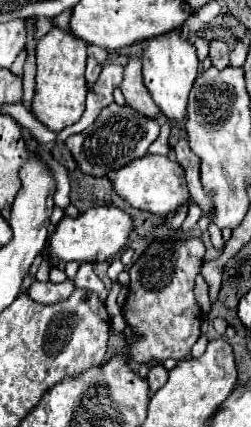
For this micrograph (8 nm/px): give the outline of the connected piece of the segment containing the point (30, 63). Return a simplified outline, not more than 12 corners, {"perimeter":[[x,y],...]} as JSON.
{"perimeter":[[34,20],[28,22],[27,56],[23,67],[27,110],[32,103],[36,76],[36,42],[32,40]]}

